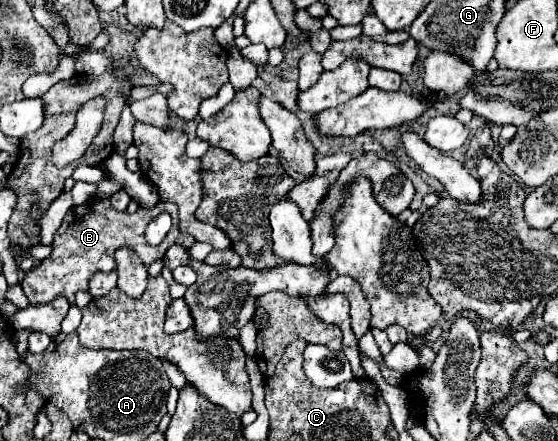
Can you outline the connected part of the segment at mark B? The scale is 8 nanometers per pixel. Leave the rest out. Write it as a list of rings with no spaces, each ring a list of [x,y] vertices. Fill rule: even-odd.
[[[92,198],[88,204],[76,206],[76,210],[70,210],[70,212],[76,212],[76,214],[70,214],[62,222],[60,230],[56,232],[50,258],[46,258],[46,262],[42,262],[33,270],[26,272],[21,282],[30,304],[46,304],[46,302],[54,300],[58,294],[66,296],[70,300],[70,304],[74,304],[74,294],[78,290],[88,290],[88,280],[92,278],[94,272],[112,272],[112,268],[116,266],[114,252],[122,246],[136,250],[140,254],[142,262],[146,266],[150,266],[150,262],[154,262],[156,258],[162,258],[162,254],[166,252],[166,246],[172,246],[174,242],[178,242],[178,244],[190,248],[194,244],[194,238],[190,238],[188,234],[182,234],[178,230],[178,214],[176,214],[178,210],[170,202],[160,202],[152,210],[140,208],[138,212],[130,214],[130,212],[114,210],[108,200]],[[162,212],[168,212],[172,216],[172,228],[158,246],[150,246],[144,238],[146,226],[150,224],[150,220],[154,220]]]

